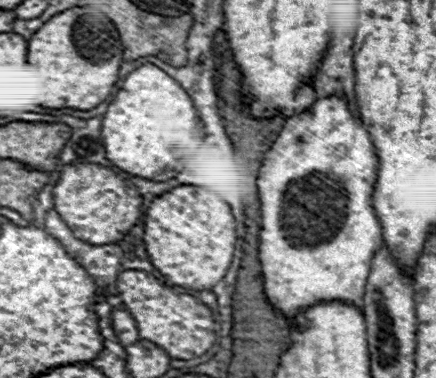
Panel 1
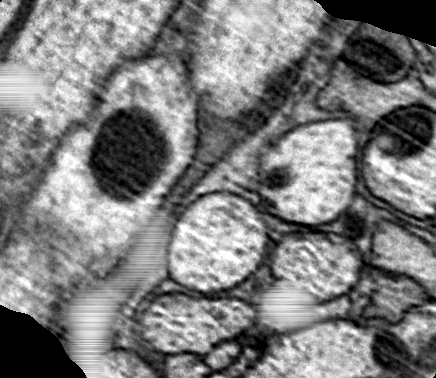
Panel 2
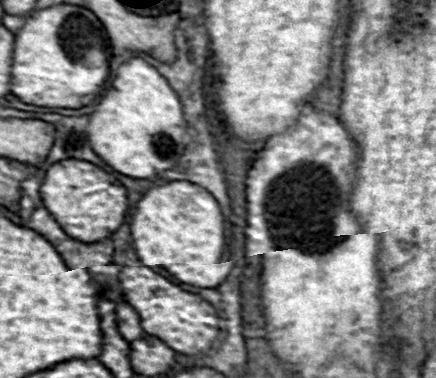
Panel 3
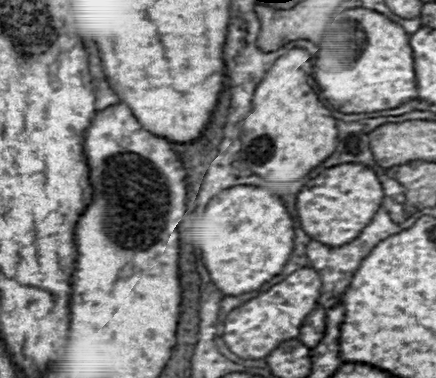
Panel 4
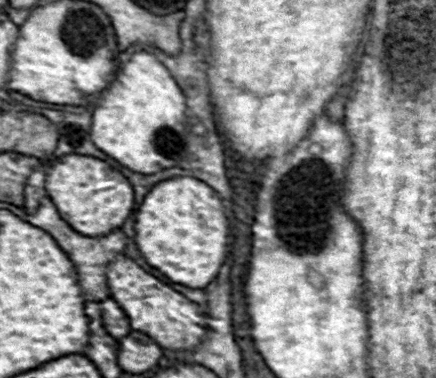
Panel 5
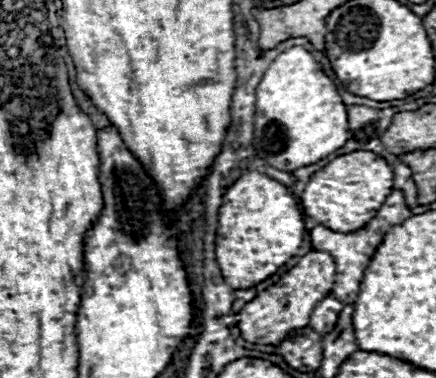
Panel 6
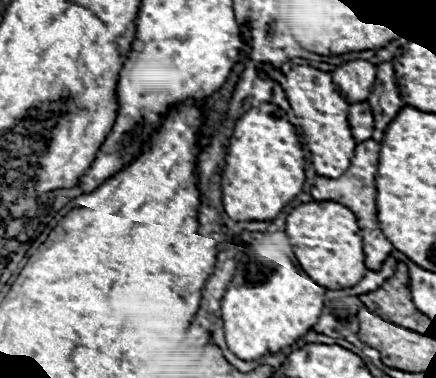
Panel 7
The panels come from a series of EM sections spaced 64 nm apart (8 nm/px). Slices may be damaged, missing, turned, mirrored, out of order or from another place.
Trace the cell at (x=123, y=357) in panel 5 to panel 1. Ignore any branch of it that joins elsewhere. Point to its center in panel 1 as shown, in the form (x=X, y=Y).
(x=146, y=362)

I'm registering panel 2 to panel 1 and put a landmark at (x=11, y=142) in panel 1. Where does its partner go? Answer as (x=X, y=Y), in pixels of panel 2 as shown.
(x=416, y=264)

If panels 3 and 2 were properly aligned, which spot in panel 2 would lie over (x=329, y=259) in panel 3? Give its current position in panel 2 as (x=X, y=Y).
(x=92, y=192)

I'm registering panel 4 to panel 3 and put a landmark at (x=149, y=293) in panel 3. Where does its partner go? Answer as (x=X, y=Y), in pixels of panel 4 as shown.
(x=289, y=301)

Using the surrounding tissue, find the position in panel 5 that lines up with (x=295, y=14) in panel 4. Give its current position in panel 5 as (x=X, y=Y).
(x=145, y=21)

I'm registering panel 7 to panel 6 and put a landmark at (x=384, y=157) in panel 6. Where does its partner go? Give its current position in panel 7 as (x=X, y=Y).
(x=344, y=286)

